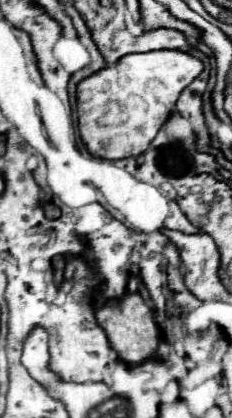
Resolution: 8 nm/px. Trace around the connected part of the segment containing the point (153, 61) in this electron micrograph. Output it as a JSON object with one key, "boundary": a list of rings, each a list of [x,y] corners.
{"boundary":[[[156,50],[156,52],[142,52],[142,54],[126,54],[116,64],[106,66],[88,78],[80,80],[78,84],[78,122],[90,122],[96,118],[96,134],[80,134],[88,152],[96,158],[106,160],[126,160],[132,156],[140,156],[146,152],[158,130],[170,118],[180,92],[202,72],[202,62],[194,56],[180,52],[180,50]]]}

